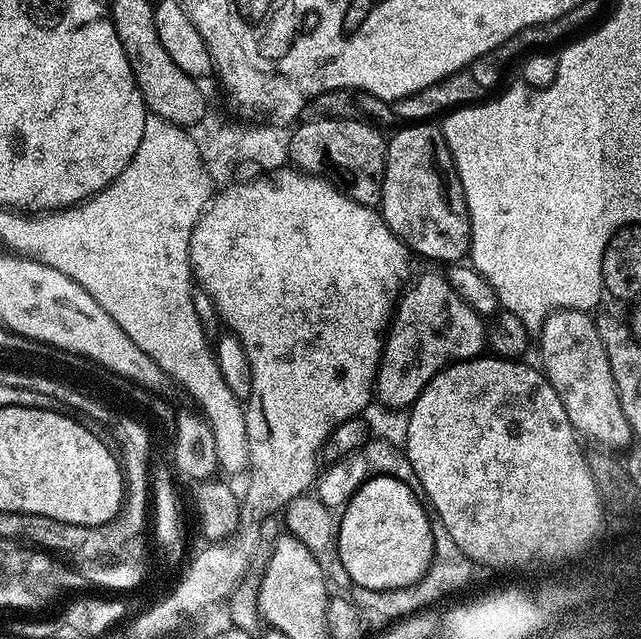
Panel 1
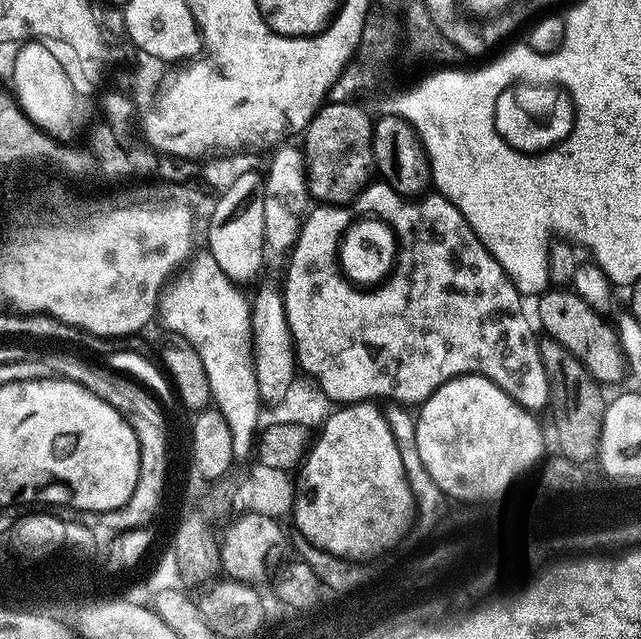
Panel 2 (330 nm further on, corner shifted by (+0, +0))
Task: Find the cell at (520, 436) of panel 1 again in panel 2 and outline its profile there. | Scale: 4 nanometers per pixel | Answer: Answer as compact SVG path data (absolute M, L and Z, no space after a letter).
M455 376L450 382L438 386L434 390L434 394L430 394L430 398L419 405L414 417L419 457L422 458L423 465L430 472L430 476L441 493L445 497L453 496L452 500L456 502L468 501L473 497L496 496L509 483L509 480L512 480L512 477L520 480L525 475L524 472L530 471L539 462L540 455L544 452L544 432L540 429L539 422L536 421L537 417L529 412L528 409L523 408L514 398L507 396L497 384L490 382L484 376Z

